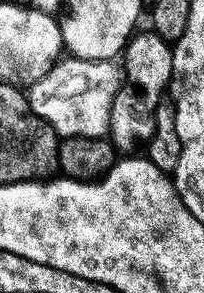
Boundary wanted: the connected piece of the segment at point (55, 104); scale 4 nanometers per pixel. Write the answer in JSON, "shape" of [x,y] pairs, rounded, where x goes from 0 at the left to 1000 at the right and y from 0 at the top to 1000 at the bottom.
{"shape":[[[363,191],[314,195],[201,273],[127,311],[142,375],[309,471],[358,464],[510,468],[539,447],[534,396],[583,311],[593,239],[559,208],[461,212]]]}

